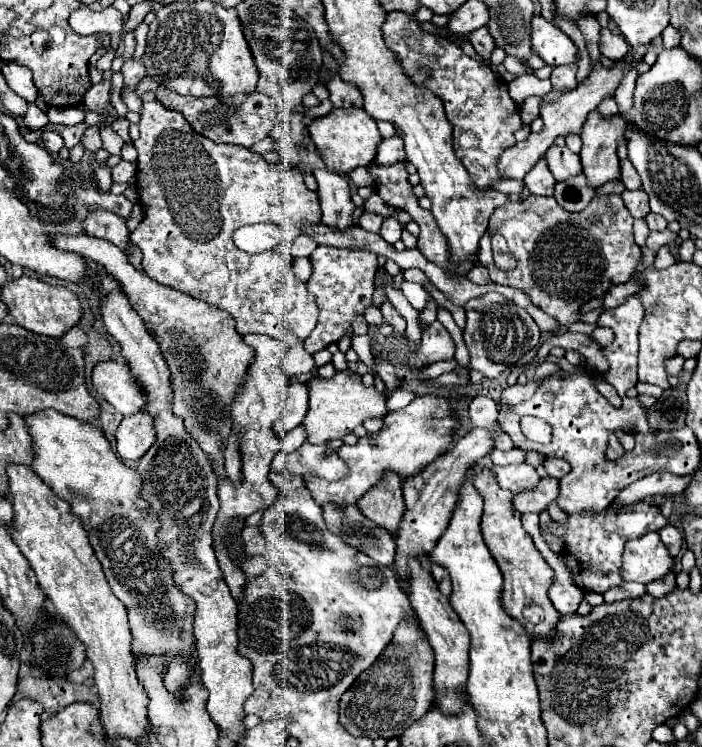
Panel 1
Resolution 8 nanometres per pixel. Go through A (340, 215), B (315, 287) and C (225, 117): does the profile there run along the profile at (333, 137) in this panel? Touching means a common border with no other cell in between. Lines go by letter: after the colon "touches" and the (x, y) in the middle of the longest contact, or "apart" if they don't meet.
A: touches (333, 170)
B: apart
C: apart

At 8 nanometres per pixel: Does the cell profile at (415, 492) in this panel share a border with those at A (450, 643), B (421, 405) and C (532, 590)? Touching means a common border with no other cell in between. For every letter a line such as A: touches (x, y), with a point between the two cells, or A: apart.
A: touches (406, 565)
B: touches (427, 464)
C: touches (471, 468)

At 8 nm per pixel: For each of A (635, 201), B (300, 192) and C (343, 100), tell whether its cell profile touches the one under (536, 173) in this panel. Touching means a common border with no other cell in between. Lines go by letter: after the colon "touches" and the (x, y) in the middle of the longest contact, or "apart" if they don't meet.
A: apart
B: apart
C: apart

